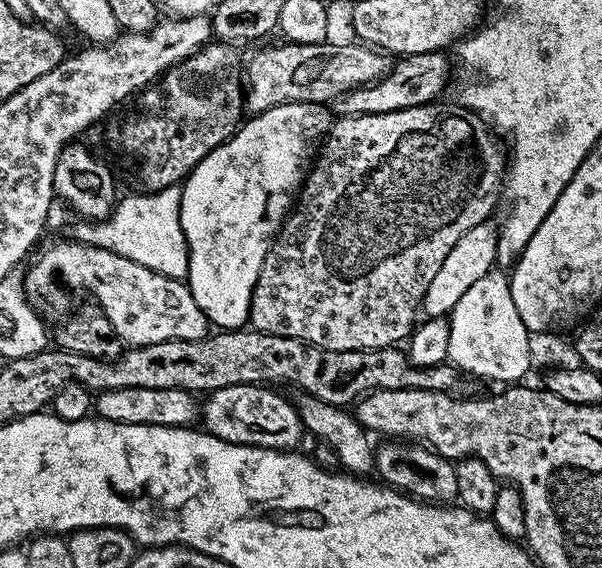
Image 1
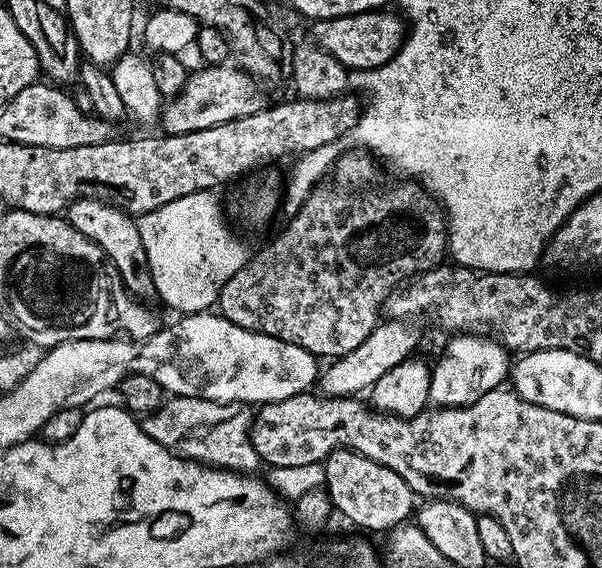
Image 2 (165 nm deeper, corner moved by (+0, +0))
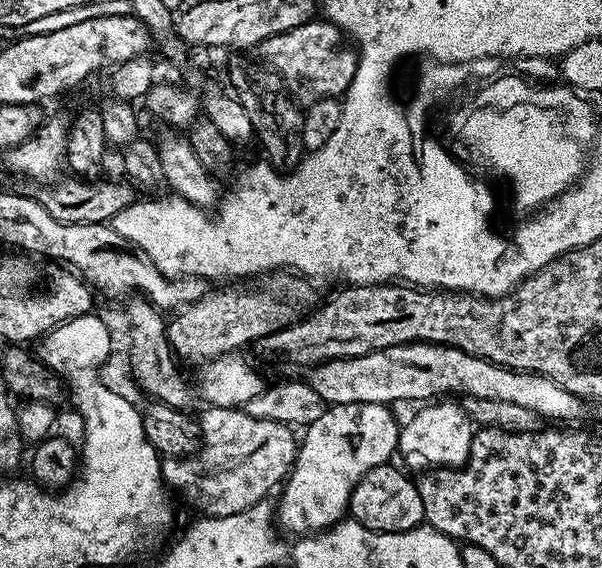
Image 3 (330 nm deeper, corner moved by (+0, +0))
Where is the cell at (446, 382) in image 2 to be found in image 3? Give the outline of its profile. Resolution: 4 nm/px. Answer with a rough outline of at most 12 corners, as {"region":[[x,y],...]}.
{"region":[[438,400],[401,427],[397,451],[417,472],[463,467],[474,427]]}

